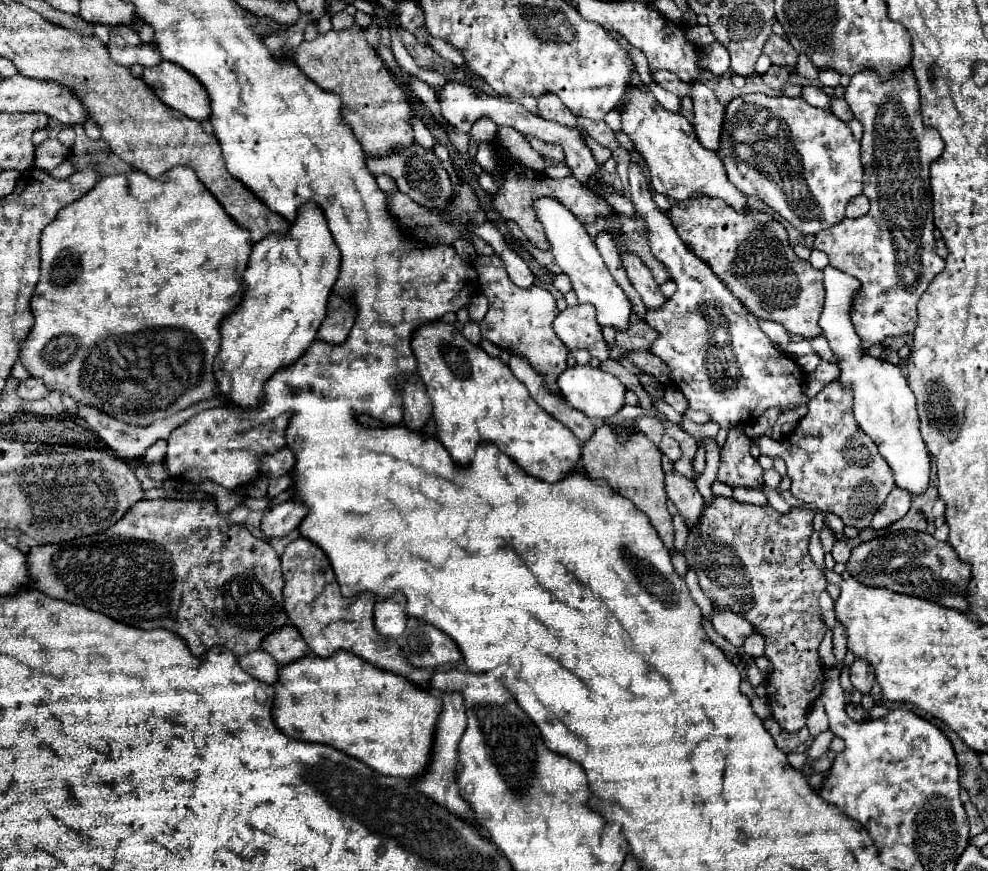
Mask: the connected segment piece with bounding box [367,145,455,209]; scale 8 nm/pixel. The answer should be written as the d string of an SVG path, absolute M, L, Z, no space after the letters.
M413 145L413 147L401 151L399 155L393 155L393 157L381 157L381 159L367 157L367 167L375 175L381 175L381 173L391 175L395 179L399 191L409 195L413 201L417 201L425 209L447 209L449 201L455 195L453 185L449 183L448 173L439 165L437 155L427 153L421 145Z

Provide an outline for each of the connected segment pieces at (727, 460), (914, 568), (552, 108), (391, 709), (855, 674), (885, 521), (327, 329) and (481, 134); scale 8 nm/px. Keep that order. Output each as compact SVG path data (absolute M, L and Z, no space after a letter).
M731 429L721 449L717 481L727 483L729 487L761 489L763 469L757 463L757 459L751 457L749 447L751 447L751 439L743 433L743 429Z
M895 531L857 545L847 563L847 571L867 587L885 587L895 593L921 597L943 607L967 613L967 585L971 581L969 563L961 561L949 543L937 541L933 535L915 531Z
M547 93L543 97L537 99L539 101L539 115L549 119L549 121L557 121L557 123L565 123L571 129L577 129L577 117L573 113L569 113L569 109L565 109L565 105L559 101L559 97Z
M339 651L327 659L321 659L311 653L291 665L281 667L279 681L275 683L273 719L275 725L291 739L331 745L347 753L349 757L363 761L381 775L403 777L413 781L427 771L427 765L431 761L435 723L441 709L441 697L437 697L435 693L415 687L401 675L369 665L353 653Z
M859 657L851 665L851 683L855 689L859 689L863 695L871 691L871 685L875 681L873 667L867 661L861 661Z
M895 487L895 489L889 493L887 501L885 501L885 503L879 507L879 511L875 513L871 527L873 527L875 531L889 527L891 523L895 523L895 521L899 521L901 517L905 517L907 511L909 511L909 507L911 507L911 495L909 495L907 491L903 491L903 489L899 489L899 487Z
M331 295L329 315L319 327L317 341L325 341L329 345L341 345L345 343L353 323L355 323L355 307L349 301L343 301L337 295Z
M491 120L476 121L471 128L470 136L479 142L490 141L495 136L495 123Z

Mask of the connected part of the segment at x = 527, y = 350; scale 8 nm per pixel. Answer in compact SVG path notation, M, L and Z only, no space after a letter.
M497 255L491 257L477 257L475 269L479 275L479 287L481 293L489 299L489 311L485 319L481 321L481 335L483 339L495 343L501 349L507 349L513 355L521 355L529 361L529 365L543 375L547 391L553 395L561 395L557 389L557 377L567 369L567 355L569 349L561 345L561 339L553 331L553 321L559 313L555 299L549 291L541 287L529 287L521 289L513 285L509 279L503 261Z

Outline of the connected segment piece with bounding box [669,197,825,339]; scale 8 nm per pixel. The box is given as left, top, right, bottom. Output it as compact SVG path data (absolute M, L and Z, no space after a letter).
M697 197L687 203L671 201L669 219L681 241L713 269L755 317L781 323L791 335L803 339L821 335L817 323L825 297L821 271L793 253L787 231L779 221L759 211L737 213L725 201L709 197Z

